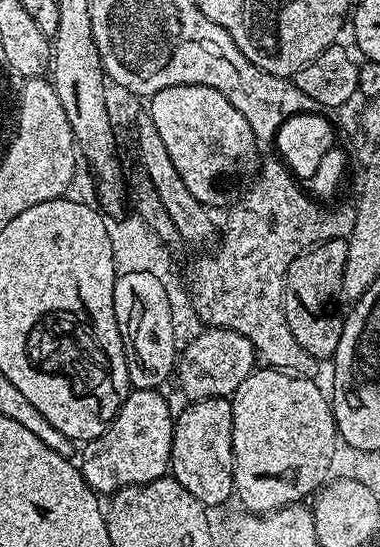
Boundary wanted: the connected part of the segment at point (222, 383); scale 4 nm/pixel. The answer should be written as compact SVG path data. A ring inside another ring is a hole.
M206 327L187 347L181 348L176 359L176 380L178 379L183 393L187 395L187 400L225 399L234 394L234 390L250 375L251 371L255 370L255 367L256 352L252 341L248 341L248 337L227 327Z

